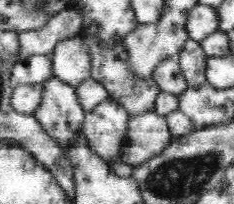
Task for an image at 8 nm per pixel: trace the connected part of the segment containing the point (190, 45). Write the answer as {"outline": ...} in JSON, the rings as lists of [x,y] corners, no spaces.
{"outline":[[[189,38],[185,50],[181,52],[181,56],[178,59],[180,60],[183,75],[185,76],[189,90],[200,90],[209,84],[206,76],[209,57],[203,50],[201,43],[197,43]]]}

